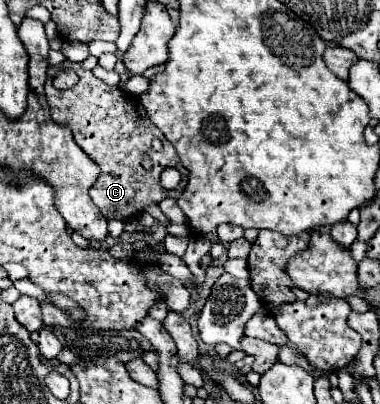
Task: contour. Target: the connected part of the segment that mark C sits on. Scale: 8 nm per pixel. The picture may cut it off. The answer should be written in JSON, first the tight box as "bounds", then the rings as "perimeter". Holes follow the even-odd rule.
{"bounds":[46,60,188,222],"perimeter":[[[66,60],[62,66],[48,68],[46,98],[48,98],[48,104],[50,104],[52,120],[60,122],[64,126],[70,126],[70,130],[74,132],[76,144],[100,166],[100,176],[94,182],[94,186],[90,188],[90,196],[92,196],[94,204],[102,210],[102,214],[108,220],[118,218],[122,222],[128,222],[134,214],[142,212],[142,206],[148,204],[148,202],[160,202],[168,196],[180,198],[186,184],[188,184],[188,172],[180,164],[180,158],[178,158],[174,146],[144,116],[140,104],[124,92],[126,90],[122,90],[118,86],[114,88],[114,86],[104,84],[90,70],[84,70],[76,62]],[[66,68],[74,70],[80,76],[80,80],[78,80],[76,86],[72,86],[68,90],[58,90],[58,88],[54,88],[52,80],[54,80],[58,70],[66,70]],[[154,138],[162,140],[162,144],[164,144],[162,152],[156,152],[152,148]],[[144,156],[148,156],[154,162],[154,166],[150,170],[146,170],[142,166]],[[166,166],[174,166],[182,172],[182,182],[172,192],[168,192],[160,186],[160,172]]]}

